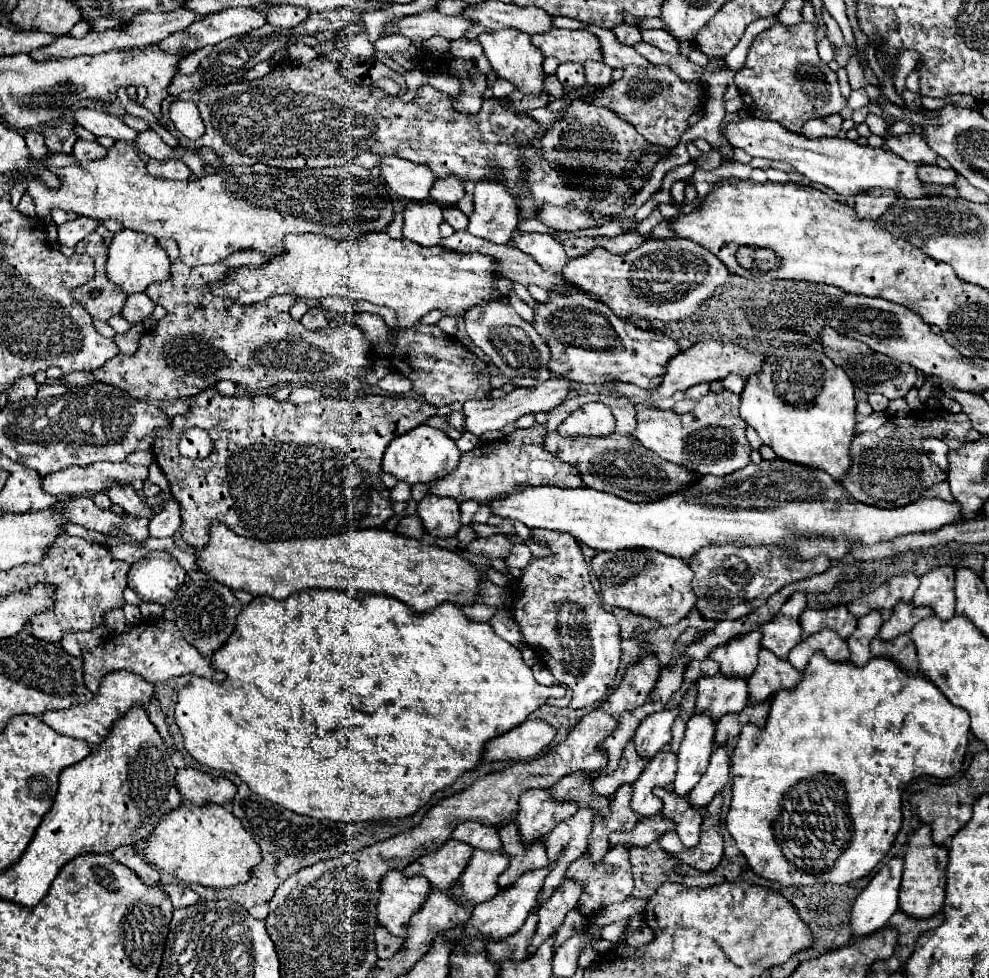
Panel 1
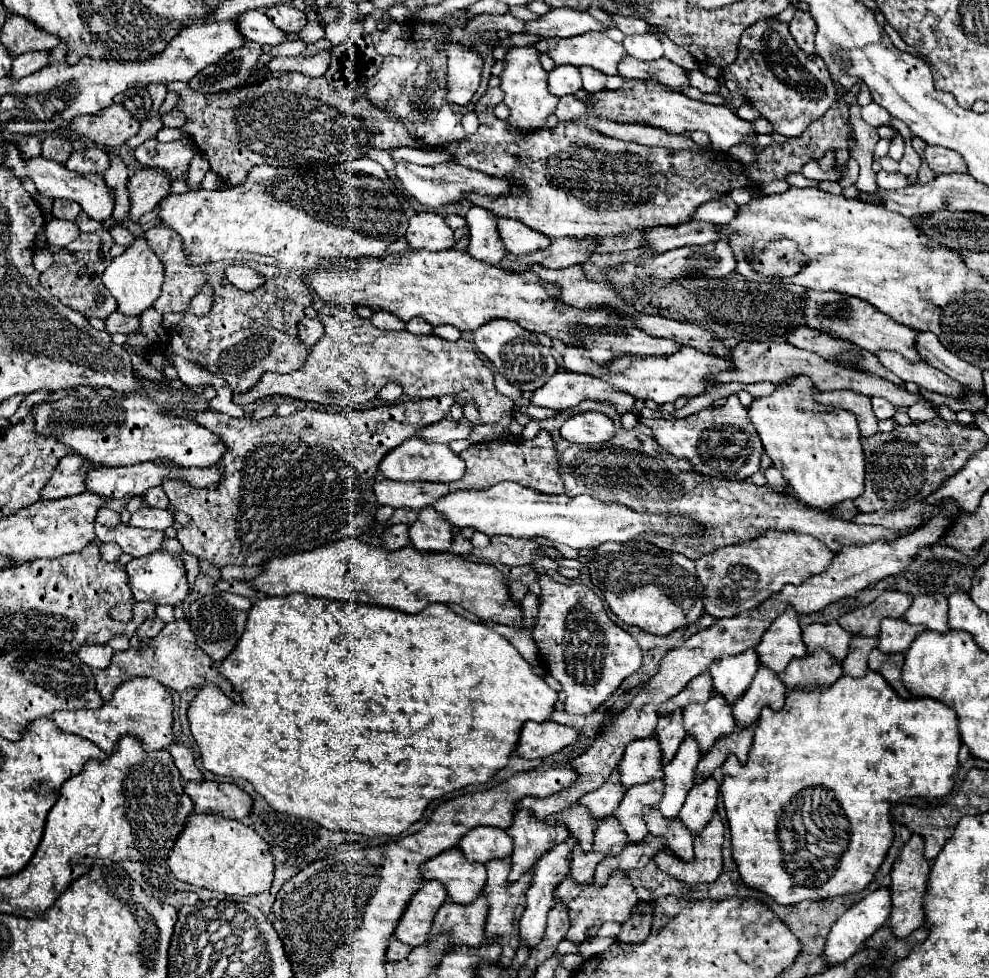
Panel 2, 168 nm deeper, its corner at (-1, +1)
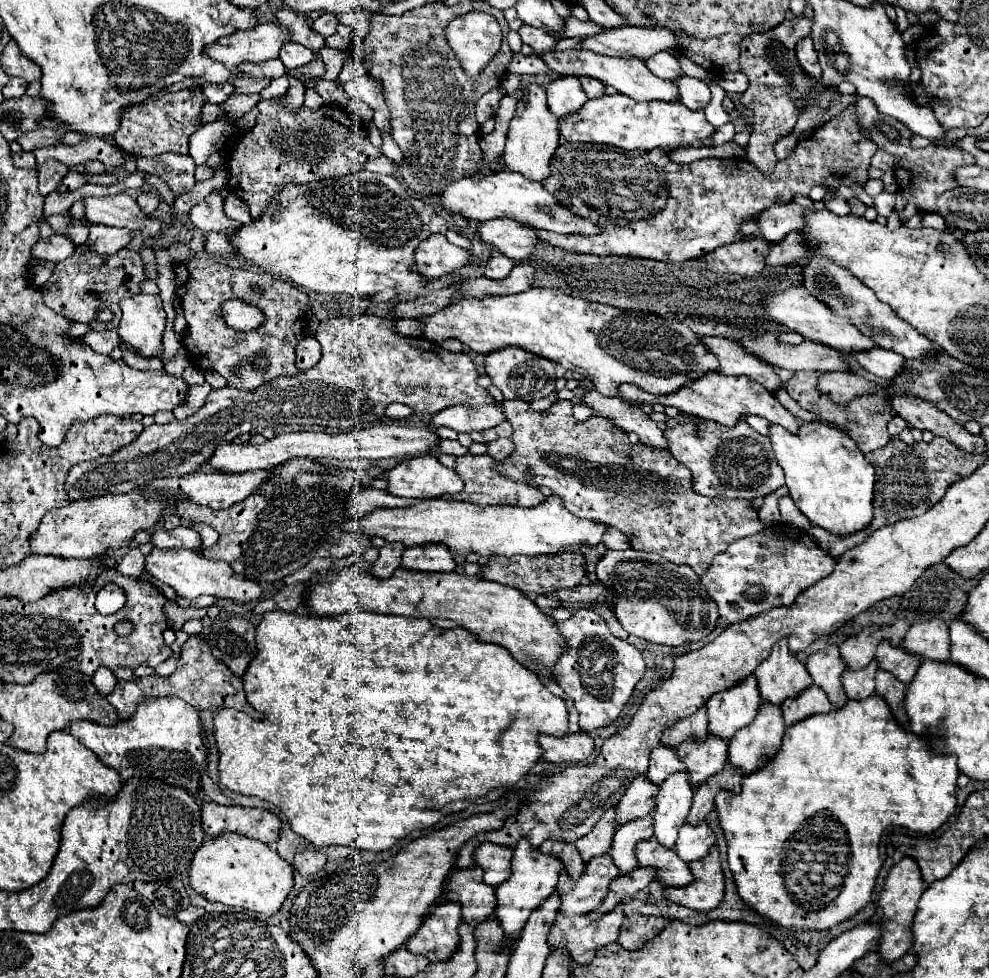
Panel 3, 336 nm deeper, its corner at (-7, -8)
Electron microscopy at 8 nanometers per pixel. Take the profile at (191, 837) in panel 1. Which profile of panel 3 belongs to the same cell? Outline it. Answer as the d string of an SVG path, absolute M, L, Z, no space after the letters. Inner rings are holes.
M222 832L216 838L206 840L192 858L188 880L190 886L210 902L222 902L266 916L278 912L294 884L292 866L282 860L276 850L236 832Z

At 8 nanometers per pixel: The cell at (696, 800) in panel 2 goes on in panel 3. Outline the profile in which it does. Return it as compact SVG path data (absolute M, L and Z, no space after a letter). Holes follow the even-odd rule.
M706 820L696 824L696 826L686 822L680 828L680 834L676 840L676 852L686 862L700 860L708 854L708 850L714 846L714 842L716 842L716 836L714 836L714 832Z

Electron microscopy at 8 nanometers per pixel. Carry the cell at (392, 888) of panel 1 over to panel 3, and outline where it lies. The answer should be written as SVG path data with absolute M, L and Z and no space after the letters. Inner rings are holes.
M448 900L434 904L430 916L426 916L418 932L406 942L406 948L414 954L426 956L430 962L444 960L458 946L456 928L460 922L460 904Z

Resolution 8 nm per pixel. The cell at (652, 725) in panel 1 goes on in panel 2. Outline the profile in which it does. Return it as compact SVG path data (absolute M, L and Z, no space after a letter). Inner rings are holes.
M654 737L636 739L626 747L624 759L620 761L620 783L630 789L634 785L662 779L664 765L660 759L660 745Z

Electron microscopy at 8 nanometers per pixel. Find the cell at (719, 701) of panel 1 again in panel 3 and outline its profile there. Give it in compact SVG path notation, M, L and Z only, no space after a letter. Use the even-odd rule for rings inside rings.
M708 734L706 740L688 738L678 746L678 752L686 762L686 770L690 772L694 786L720 772L728 762L728 742L714 734Z

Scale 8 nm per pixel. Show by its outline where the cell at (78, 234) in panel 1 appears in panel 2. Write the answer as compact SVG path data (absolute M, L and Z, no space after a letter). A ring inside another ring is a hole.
M54 219L54 221L46 223L46 241L50 247L66 247L78 235L80 235L80 229L74 221Z

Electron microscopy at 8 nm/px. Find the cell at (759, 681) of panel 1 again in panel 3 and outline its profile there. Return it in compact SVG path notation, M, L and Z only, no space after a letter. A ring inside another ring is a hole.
M762 702L752 724L740 728L730 740L728 762L744 768L744 774L756 770L766 758L774 756L782 744L786 724L782 708L772 702Z

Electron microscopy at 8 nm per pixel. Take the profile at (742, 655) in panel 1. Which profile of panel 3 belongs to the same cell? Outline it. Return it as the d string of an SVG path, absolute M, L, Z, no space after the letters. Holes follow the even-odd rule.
M756 676L740 680L738 684L716 692L706 702L708 708L708 732L730 740L736 730L750 724L760 706L760 692Z

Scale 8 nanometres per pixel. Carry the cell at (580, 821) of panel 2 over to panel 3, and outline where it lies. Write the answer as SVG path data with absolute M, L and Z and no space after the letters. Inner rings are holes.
M546 840L546 842L540 846L540 850L548 854L548 848L550 848L550 854L560 856L560 860L564 862L564 866L566 866L566 870L568 870L568 874L570 874L570 876L574 876L576 880L582 876L582 872L584 872L584 868L586 868L586 864L584 864L584 860L582 860L580 852L576 850L576 844L574 844L574 842L554 840L554 842L550 842L550 846L548 846L548 840Z

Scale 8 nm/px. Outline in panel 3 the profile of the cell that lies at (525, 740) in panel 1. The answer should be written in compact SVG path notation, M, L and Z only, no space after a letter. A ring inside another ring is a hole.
M584 732L566 734L562 738L540 734L538 744L548 762L586 762L594 748L592 738Z

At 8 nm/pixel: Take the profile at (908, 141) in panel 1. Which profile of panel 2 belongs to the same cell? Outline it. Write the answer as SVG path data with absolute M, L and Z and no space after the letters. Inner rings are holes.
M928 145L924 149L924 157L928 161L928 167L938 175L940 173L968 173L964 159L950 149Z

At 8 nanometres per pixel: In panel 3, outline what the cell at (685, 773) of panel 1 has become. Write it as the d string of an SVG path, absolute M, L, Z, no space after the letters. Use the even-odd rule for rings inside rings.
M686 770L674 772L660 784L654 810L654 836L666 848L672 848L676 842L678 830L690 812L692 794L694 784L690 782Z

